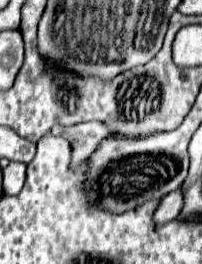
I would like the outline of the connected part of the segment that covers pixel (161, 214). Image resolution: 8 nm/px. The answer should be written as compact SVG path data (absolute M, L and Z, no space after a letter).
M172 191L168 193L160 205L154 211L154 223L170 223L178 217L178 211L182 209L182 191Z

